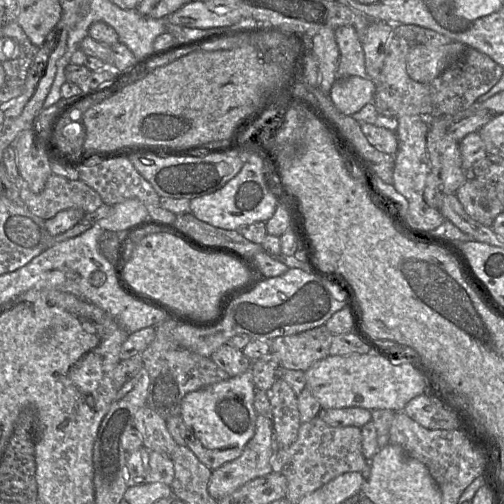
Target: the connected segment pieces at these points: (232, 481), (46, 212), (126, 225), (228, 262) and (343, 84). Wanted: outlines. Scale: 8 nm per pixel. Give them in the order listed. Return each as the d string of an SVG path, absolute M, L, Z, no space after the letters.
M257 415L254 435L241 455L212 470L208 483L209 494L218 501L249 481L271 473L271 458L275 450L272 420Z
M53 173L40 193L33 193L22 181L20 198L32 214L43 220L70 208L91 213L103 204L100 195L80 179L69 180Z
M128 199L112 206L110 215L96 223L103 230L123 233L148 217L148 210L140 200Z
M160 230L138 242L127 259L124 275L135 290L165 303L177 316L202 323L217 317L228 293L255 277L249 267L229 256L202 253L181 238Z
M359 76L338 78L331 90L330 98L335 107L344 115L351 116L367 103L373 102L376 86L371 79Z

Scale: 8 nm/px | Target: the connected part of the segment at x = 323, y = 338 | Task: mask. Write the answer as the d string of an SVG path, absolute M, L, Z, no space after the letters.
M324 325L297 334L274 338L270 343L270 351L279 358L281 366L290 370L308 370L315 362L329 355L333 334Z

